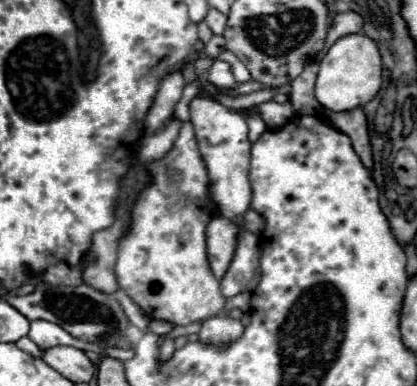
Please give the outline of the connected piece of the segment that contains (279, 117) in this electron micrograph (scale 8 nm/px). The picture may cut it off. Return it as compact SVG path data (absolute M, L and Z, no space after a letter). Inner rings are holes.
M271 100L271 102L259 104L257 110L259 110L259 114L261 114L261 118L265 120L265 124L267 124L269 130L281 128L281 126L287 124L287 122L293 118L293 114L295 114L295 112L293 112L293 106L291 106L291 100L283 102L283 104Z

